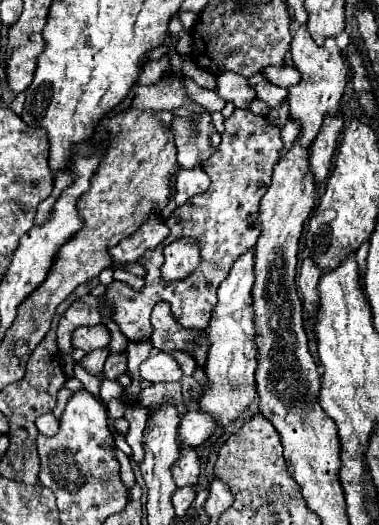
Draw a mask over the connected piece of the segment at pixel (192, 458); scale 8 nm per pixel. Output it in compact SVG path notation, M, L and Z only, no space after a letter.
M182 447L180 459L172 465L172 475L174 475L174 483L178 487L196 485L198 475L200 475L200 461L192 447Z

